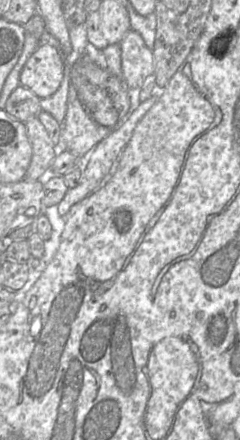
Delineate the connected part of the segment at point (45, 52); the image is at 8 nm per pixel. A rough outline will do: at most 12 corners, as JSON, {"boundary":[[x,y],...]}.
{"boundary":[[40,44],[19,81],[40,99],[64,77],[64,53]]}

